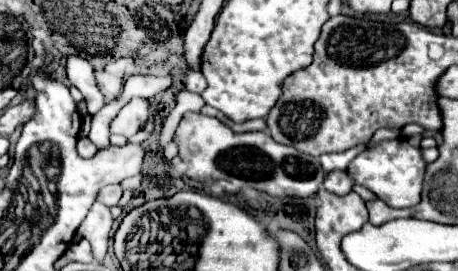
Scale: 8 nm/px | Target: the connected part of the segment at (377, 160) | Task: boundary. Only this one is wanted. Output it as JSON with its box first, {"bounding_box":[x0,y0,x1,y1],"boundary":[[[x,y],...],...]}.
{"bounding_box":[348,137,426,207],"boundary":[[[398,137],[394,141],[386,141],[380,143],[376,147],[372,147],[372,151],[362,151],[350,165],[348,165],[348,173],[350,177],[376,193],[376,197],[380,197],[382,201],[386,201],[390,207],[412,207],[420,201],[420,191],[422,191],[422,177],[424,177],[424,169],[426,163],[422,161],[420,149],[412,147],[404,137]]]}

